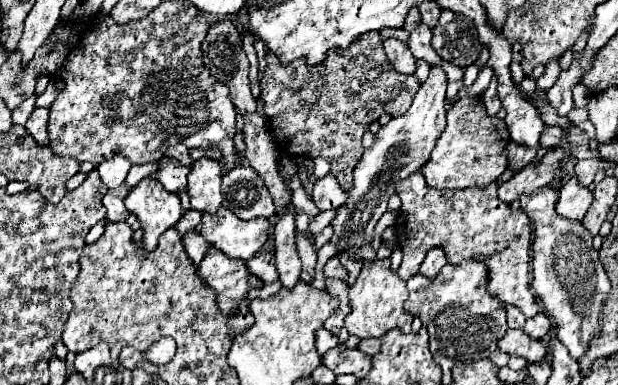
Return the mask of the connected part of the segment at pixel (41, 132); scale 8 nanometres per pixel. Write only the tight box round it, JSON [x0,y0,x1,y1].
[25,109,49,145]

